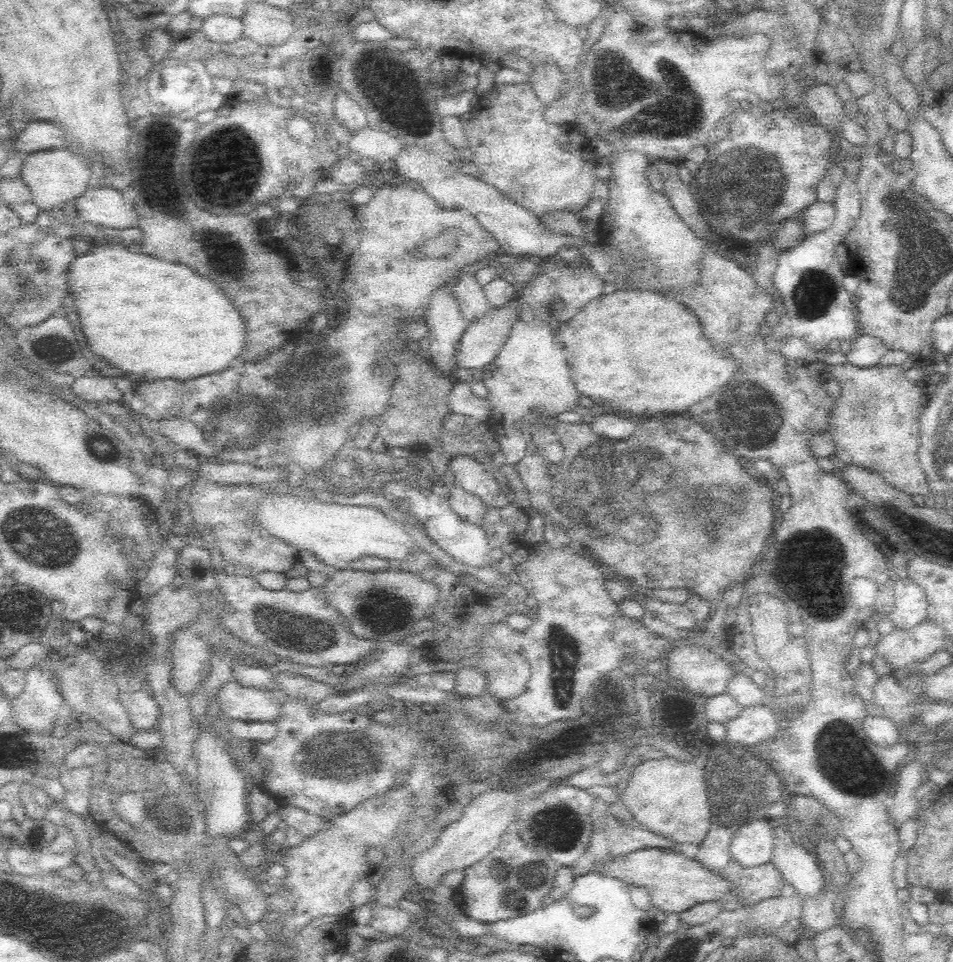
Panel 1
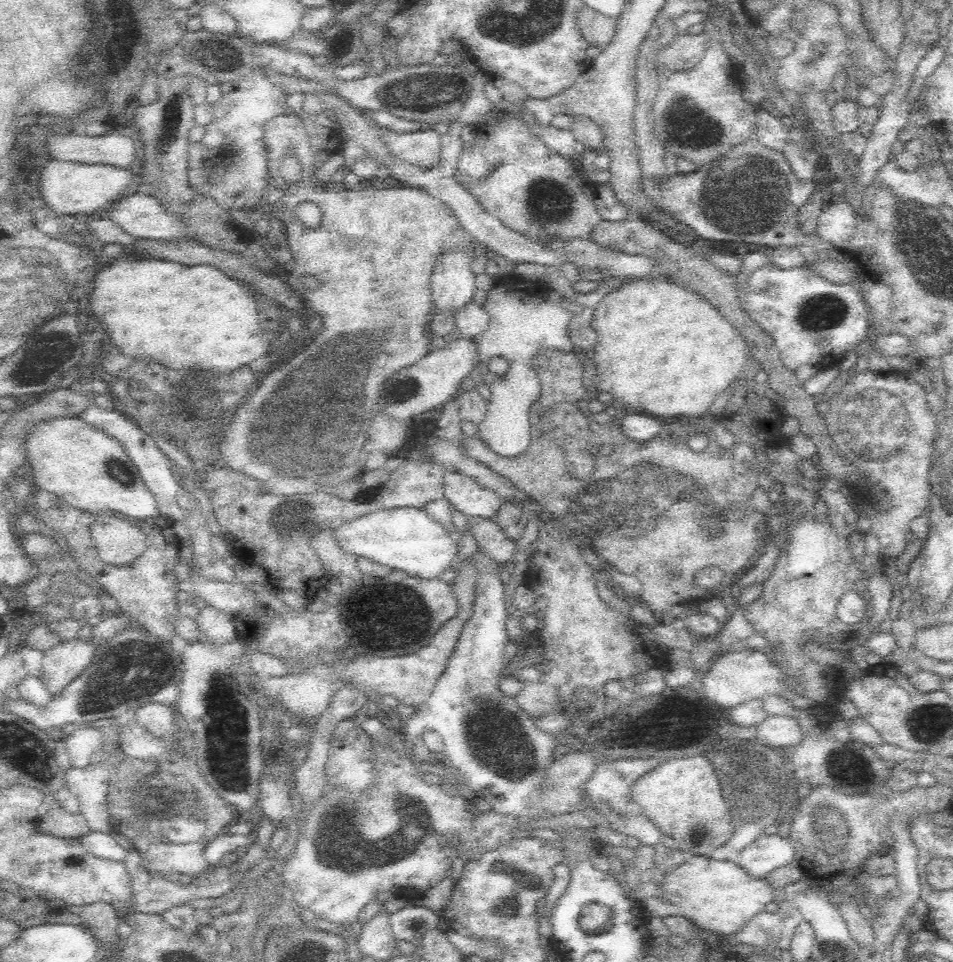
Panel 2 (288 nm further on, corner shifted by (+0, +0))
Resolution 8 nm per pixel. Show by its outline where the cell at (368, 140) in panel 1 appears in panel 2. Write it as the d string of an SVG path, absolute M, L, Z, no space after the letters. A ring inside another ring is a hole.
M380 128L378 132L382 136L382 142L386 142L388 150L400 158L408 160L410 164L422 166L422 168L438 168L440 156L442 156L442 142L440 134L432 128L418 130L418 132L392 132L390 128Z

